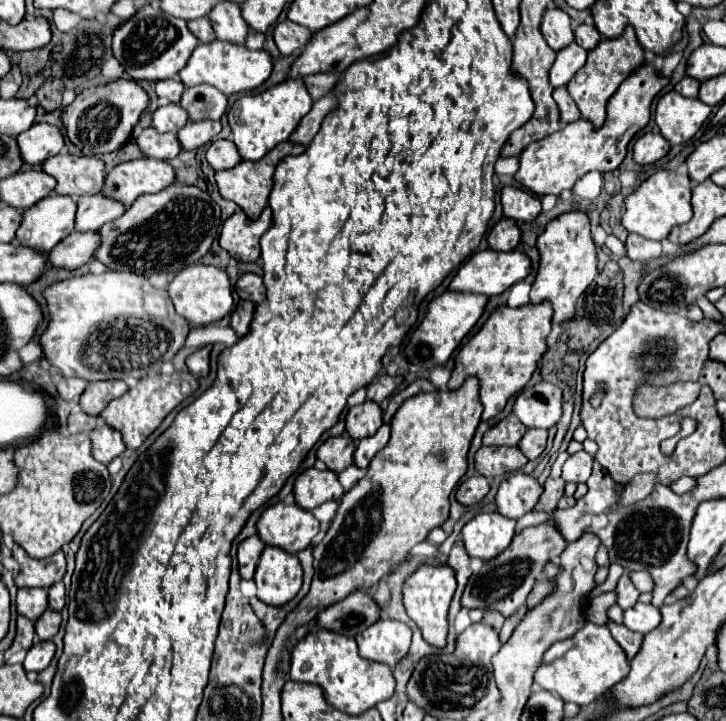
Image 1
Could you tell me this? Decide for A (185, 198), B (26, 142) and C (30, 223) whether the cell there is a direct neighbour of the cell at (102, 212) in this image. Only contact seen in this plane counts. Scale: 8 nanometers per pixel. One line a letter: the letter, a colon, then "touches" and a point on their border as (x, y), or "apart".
A: touches (113, 220)
B: apart
C: touches (75, 214)

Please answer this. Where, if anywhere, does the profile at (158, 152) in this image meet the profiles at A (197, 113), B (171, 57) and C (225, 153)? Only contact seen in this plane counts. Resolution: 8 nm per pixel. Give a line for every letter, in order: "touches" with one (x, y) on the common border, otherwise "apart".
A: apart
B: apart
C: apart

